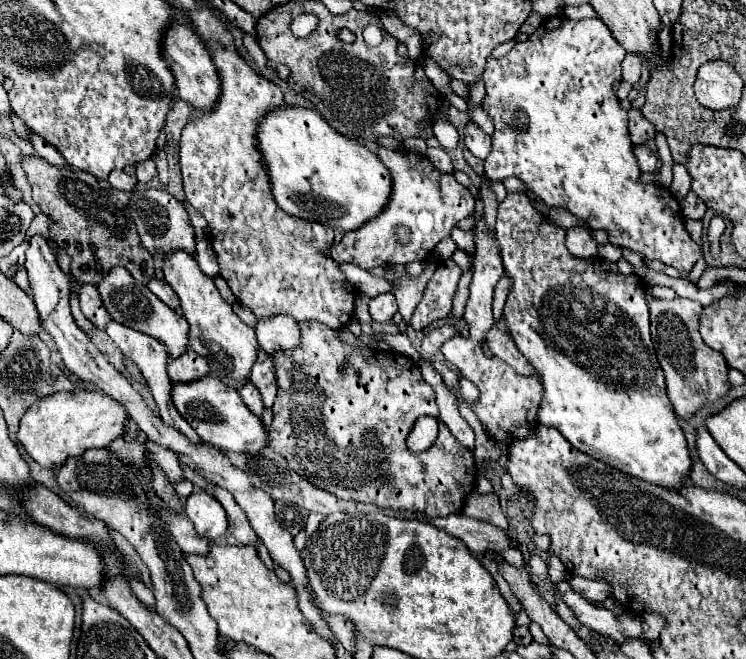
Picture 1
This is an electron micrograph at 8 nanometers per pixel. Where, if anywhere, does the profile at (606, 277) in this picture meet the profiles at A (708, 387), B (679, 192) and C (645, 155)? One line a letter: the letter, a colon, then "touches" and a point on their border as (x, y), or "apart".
A: touches (658, 362)
B: apart
C: apart

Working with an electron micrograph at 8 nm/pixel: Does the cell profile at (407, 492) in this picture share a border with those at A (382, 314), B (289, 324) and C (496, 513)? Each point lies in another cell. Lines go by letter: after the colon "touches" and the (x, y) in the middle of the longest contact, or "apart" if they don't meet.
A: apart
B: touches (289, 348)
C: touches (465, 500)

